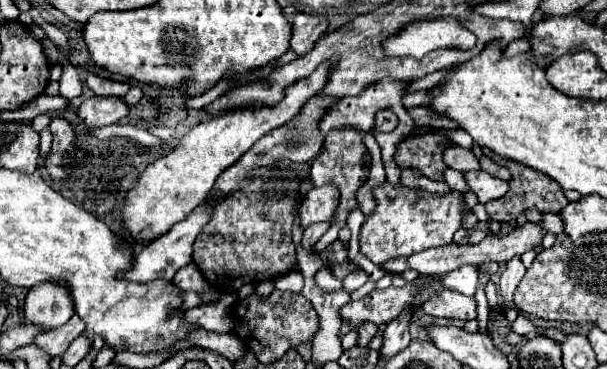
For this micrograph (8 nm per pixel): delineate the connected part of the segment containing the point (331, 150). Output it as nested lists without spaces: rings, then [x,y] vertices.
[[[335,129],[325,137],[325,149],[315,157],[311,167],[311,181],[313,185],[335,185],[339,189],[339,205],[336,210],[336,219],[331,223],[331,229],[327,229],[327,233],[313,247],[315,253],[321,253],[339,237],[339,231],[347,221],[347,213],[357,207],[355,193],[363,185],[363,181],[367,181],[369,177],[369,167],[365,167],[365,155],[367,155],[367,147],[363,143],[361,131],[357,129]]]

